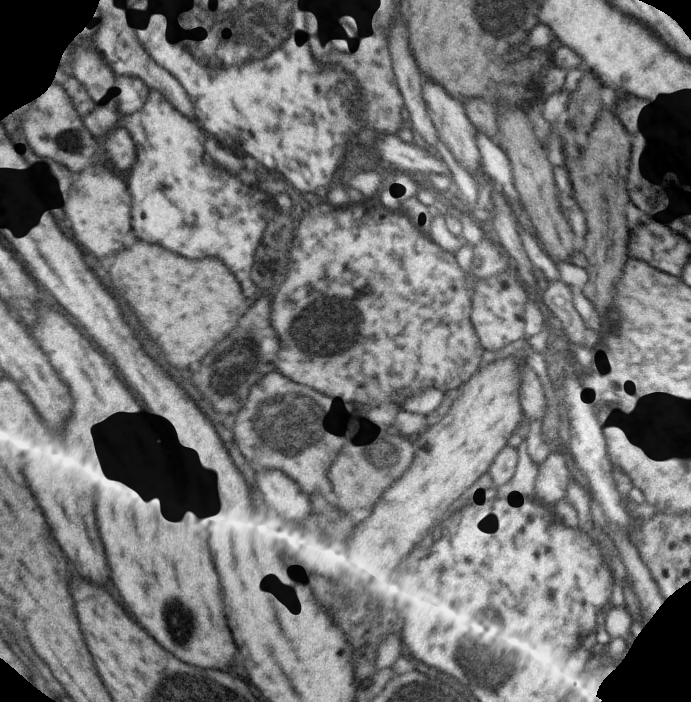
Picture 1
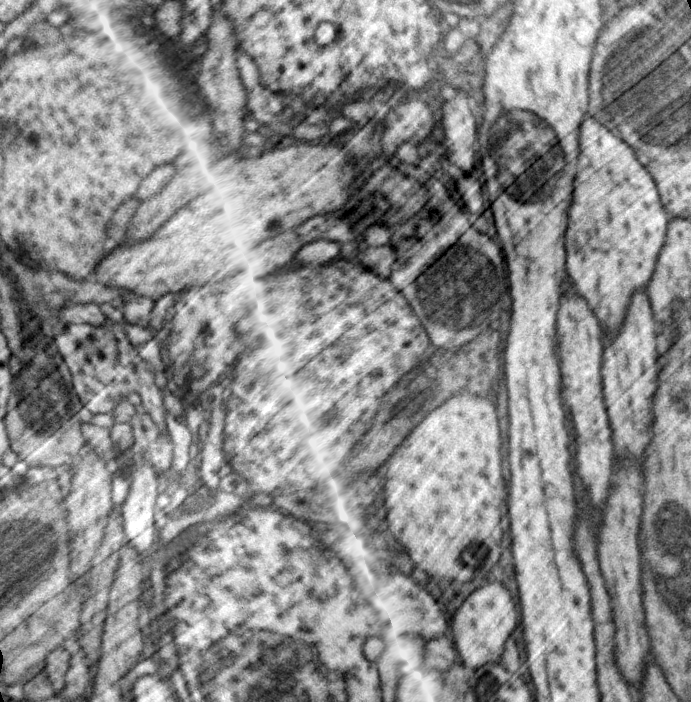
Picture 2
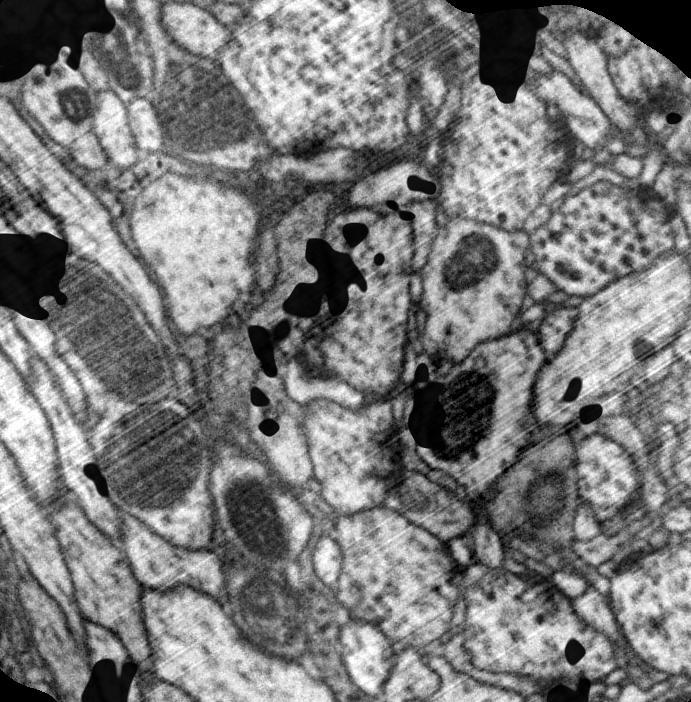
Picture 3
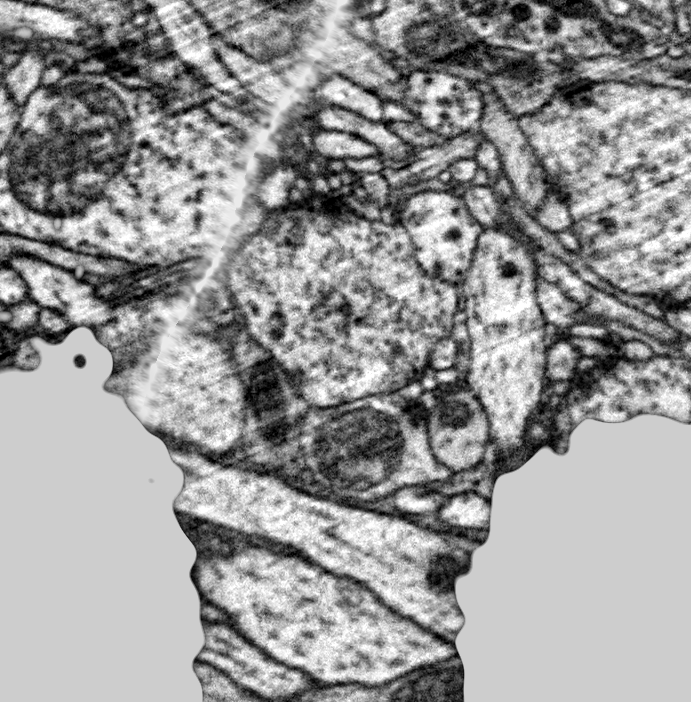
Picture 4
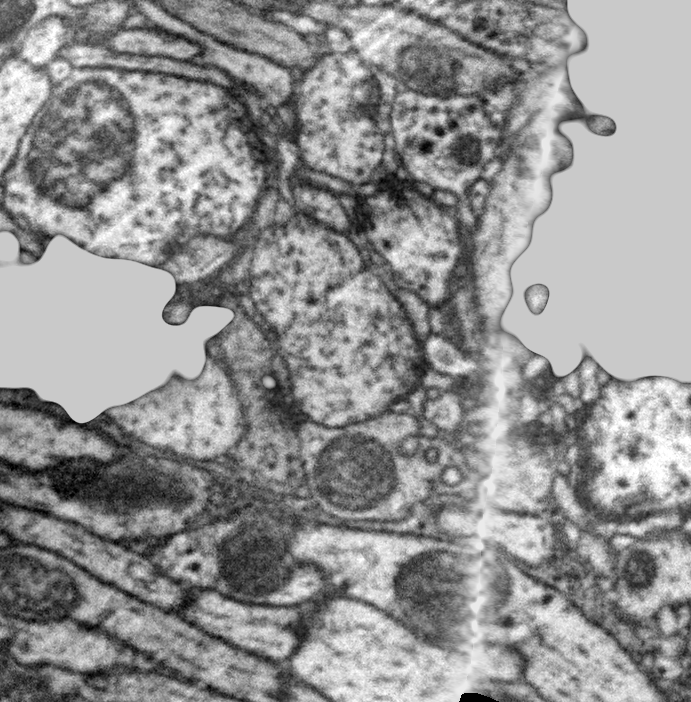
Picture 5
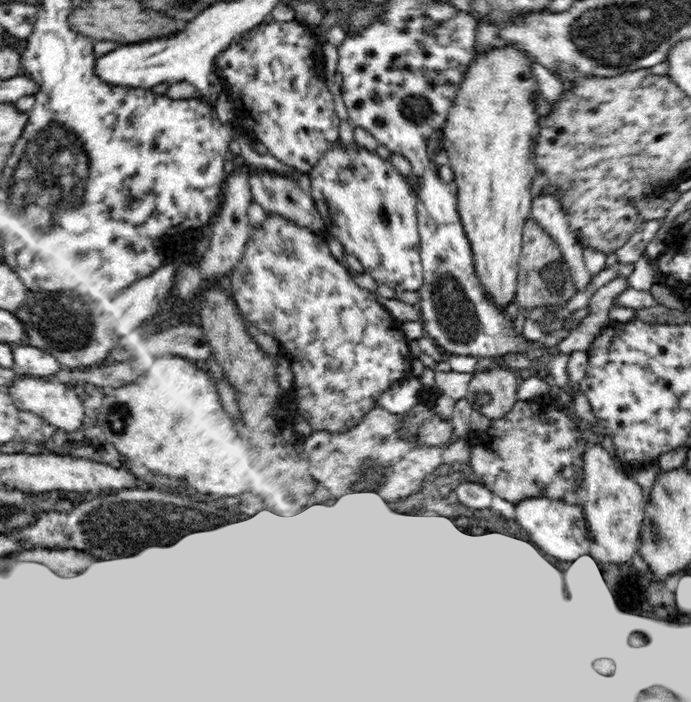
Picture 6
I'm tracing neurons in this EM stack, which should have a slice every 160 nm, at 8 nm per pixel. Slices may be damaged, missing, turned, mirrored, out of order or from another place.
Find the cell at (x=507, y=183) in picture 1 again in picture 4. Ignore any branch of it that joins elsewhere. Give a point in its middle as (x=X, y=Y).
(x=337, y=90)

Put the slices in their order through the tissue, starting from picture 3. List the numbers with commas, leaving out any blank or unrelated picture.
3, 6, 5, 2, 4, 1

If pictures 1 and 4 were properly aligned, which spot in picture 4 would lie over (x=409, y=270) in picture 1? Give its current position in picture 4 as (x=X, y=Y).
(x=355, y=251)

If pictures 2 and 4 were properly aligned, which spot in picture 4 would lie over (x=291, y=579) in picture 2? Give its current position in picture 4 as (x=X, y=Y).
(x=170, y=208)

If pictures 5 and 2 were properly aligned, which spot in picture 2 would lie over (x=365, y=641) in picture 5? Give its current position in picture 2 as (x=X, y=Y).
(x=599, y=214)

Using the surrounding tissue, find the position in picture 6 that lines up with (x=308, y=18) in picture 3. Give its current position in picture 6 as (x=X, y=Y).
(x=63, y=162)

